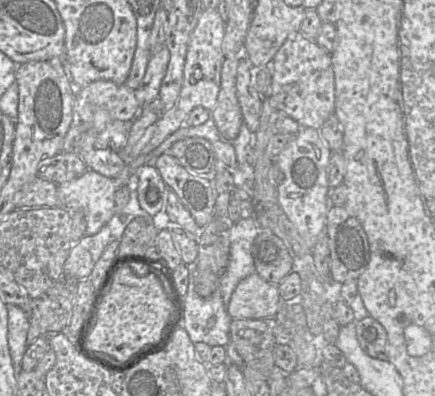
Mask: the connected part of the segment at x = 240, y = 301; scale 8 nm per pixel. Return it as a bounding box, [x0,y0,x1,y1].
[227,273,281,319]

